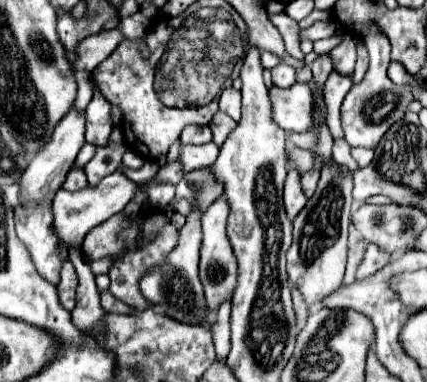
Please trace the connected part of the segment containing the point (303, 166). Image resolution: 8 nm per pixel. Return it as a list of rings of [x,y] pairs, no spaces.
[[[294,147],[292,153],[288,153],[288,161],[296,161],[296,163],[298,163],[298,169],[300,169],[302,173],[306,173],[306,169],[312,167],[312,153]]]

